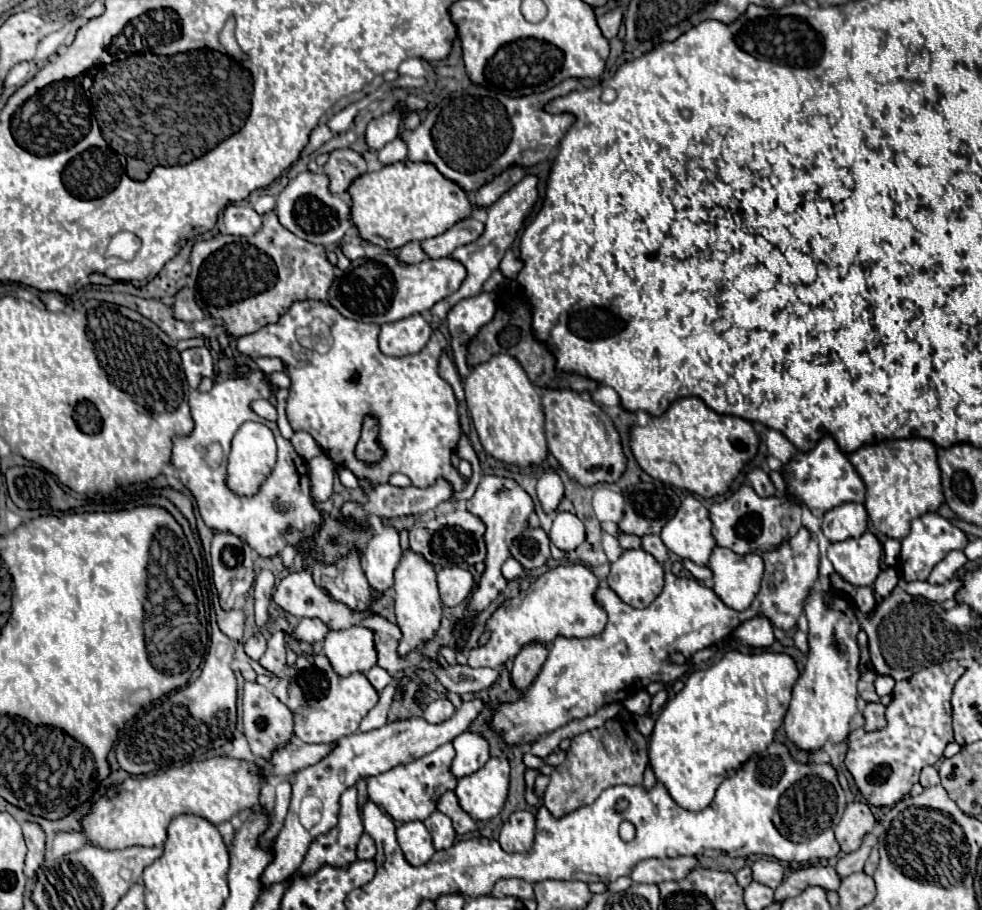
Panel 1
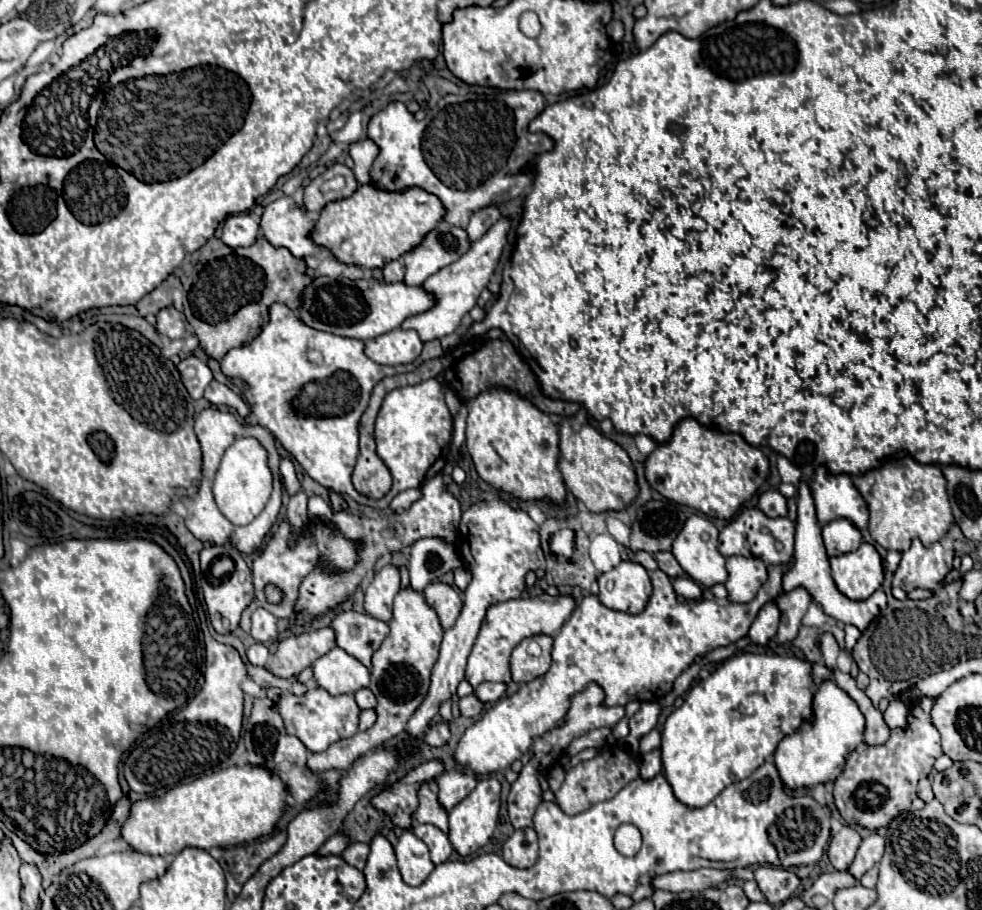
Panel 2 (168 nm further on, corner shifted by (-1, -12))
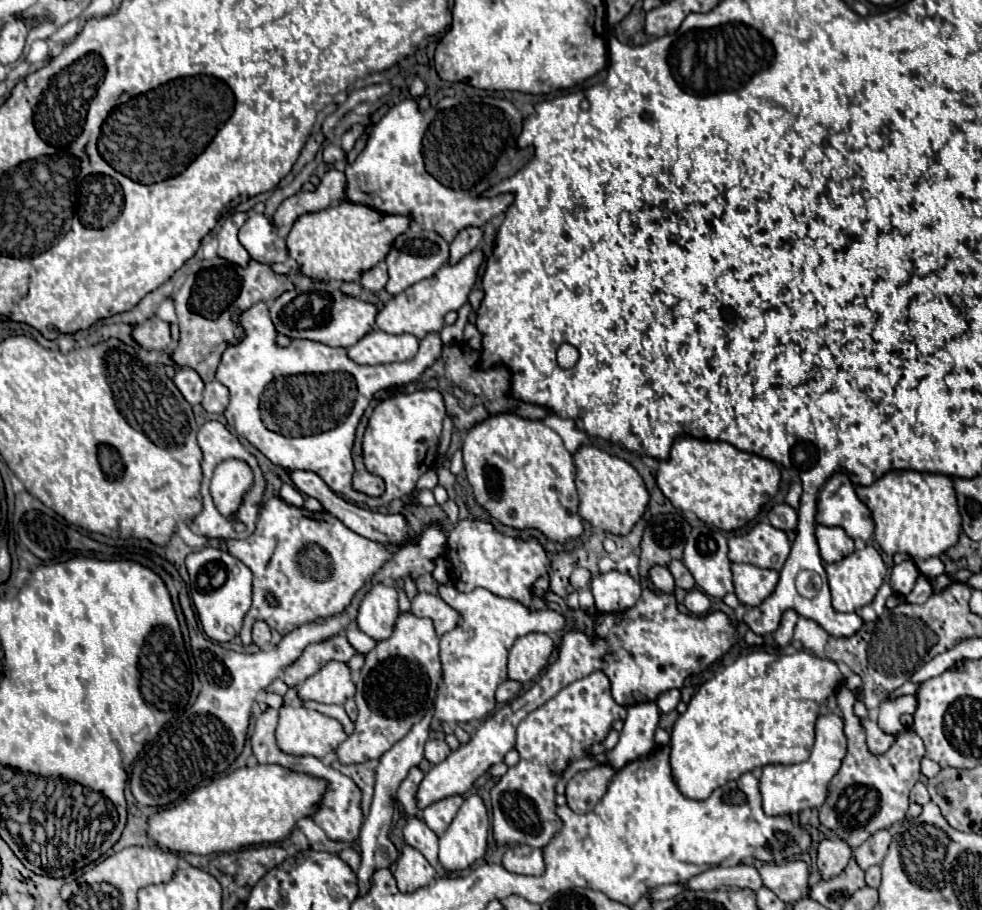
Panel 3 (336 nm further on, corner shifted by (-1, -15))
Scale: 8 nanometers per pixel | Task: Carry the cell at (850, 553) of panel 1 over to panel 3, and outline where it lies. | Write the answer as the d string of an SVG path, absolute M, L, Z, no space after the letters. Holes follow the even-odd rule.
M866 546L862 550L856 550L848 558L834 562L834 564L824 564L824 570L828 574L828 584L830 584L830 594L832 594L832 606L836 612L856 612L862 606L870 604L882 586L886 578L886 564L882 562L880 554L876 548Z

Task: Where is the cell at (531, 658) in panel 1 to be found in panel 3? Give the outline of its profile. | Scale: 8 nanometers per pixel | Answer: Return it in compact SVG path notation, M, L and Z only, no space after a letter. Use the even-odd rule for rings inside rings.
M548 634L520 636L508 656L508 678L518 682L532 682L546 668L554 640Z

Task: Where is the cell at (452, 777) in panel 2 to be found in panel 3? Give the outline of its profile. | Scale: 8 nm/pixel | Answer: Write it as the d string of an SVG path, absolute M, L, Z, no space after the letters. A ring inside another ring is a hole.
M452 796L452 798L444 798L434 802L432 806L422 810L422 822L436 834L442 836L448 828L448 824L452 822L452 818L456 816L458 808L462 806L464 798L462 796Z

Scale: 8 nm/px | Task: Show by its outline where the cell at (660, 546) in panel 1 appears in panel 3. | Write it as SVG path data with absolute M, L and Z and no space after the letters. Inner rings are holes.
M672 560L668 564L670 572L674 574L674 580L676 580L676 586L682 588L682 590L692 590L696 584L694 584L694 576L690 576L690 570L680 562L680 560Z

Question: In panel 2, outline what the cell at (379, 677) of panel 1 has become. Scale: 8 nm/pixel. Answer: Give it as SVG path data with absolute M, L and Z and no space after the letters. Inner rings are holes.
M360 689L354 693L356 703L360 705L360 709L372 709L376 705L376 697L374 693L370 693L370 689Z

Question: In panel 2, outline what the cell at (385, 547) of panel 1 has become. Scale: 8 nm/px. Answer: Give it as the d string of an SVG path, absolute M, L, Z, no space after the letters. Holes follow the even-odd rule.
M394 565L382 567L372 583L364 591L364 607L370 617L380 621L390 621L392 617L392 603L396 593L400 591L400 571Z

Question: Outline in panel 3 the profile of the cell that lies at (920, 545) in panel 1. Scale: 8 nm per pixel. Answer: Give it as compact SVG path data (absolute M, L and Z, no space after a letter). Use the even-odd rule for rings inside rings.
M900 562L892 568L892 574L890 574L890 586L894 590L894 594L910 594L910 590L914 588L914 582L916 582L916 576L918 576L918 570L916 570L916 564L914 562Z

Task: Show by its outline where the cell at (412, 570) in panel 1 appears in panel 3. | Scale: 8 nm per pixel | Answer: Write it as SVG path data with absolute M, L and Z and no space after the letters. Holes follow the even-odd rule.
M400 614L390 638L378 642L364 658L366 664L360 670L362 680L356 688L358 718L354 720L354 732L338 746L336 756L342 764L358 764L364 760L380 758L390 750L406 732L422 720L436 698L440 682L440 658L438 636L432 620L418 618L414 614Z

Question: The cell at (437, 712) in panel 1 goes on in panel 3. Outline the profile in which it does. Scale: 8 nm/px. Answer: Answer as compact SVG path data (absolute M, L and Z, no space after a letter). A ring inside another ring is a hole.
M428 740L426 746L424 746L424 758L434 766L434 764L440 764L442 760L446 760L450 756L450 748L444 740Z

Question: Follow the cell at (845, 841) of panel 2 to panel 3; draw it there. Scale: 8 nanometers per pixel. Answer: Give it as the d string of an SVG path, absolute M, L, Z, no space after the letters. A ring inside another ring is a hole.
M840 838L822 840L818 846L818 862L816 862L822 880L830 880L838 876L846 868L850 858L852 858L852 850Z

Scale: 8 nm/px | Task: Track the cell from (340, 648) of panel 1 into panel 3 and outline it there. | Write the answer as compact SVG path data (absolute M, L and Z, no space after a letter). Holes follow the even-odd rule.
M328 662L298 688L298 698L302 702L316 700L324 704L344 704L354 692L350 668L344 662Z

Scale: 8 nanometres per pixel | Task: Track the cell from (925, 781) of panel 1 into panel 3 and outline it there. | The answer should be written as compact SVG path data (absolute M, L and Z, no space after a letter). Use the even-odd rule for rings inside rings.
M918 782L918 784L912 788L912 792L910 792L910 802L916 802L916 804L920 804L920 806L924 806L926 802L930 802L928 790L926 790L926 786L924 786L922 782Z

